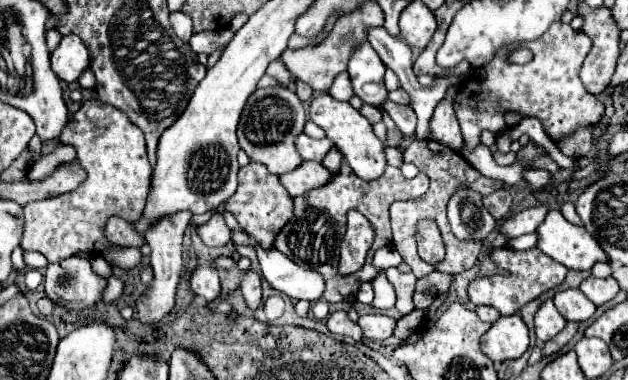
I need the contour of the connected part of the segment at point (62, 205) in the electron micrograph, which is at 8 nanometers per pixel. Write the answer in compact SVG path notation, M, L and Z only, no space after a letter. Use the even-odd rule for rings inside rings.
M96 101L84 103L70 119L70 125L62 129L60 141L76 147L76 159L88 171L88 177L72 193L24 205L26 225L20 243L22 249L38 251L50 263L72 257L80 251L88 255L106 253L112 247L104 235L108 217L118 215L128 223L136 223L144 211L152 173L144 133L136 129L120 109L104 107Z

